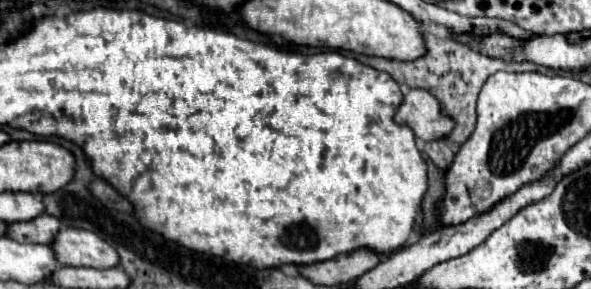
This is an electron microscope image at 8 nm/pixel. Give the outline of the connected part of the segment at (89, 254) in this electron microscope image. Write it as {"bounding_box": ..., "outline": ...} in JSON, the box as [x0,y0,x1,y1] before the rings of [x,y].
{"bounding_box":[52,228,120,268],"outline":[[[62,228],[52,244],[62,266],[114,268],[120,262],[118,252],[98,234],[80,228]]]}

